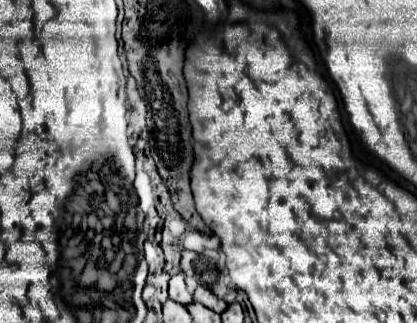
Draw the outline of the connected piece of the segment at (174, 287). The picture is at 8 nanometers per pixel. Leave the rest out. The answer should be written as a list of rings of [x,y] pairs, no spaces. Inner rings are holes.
[[[183,281],[171,283],[171,299],[179,301],[179,303],[183,303],[183,305],[187,305],[187,303],[193,301],[193,299],[191,299],[191,293],[187,291],[187,285],[183,285]]]

